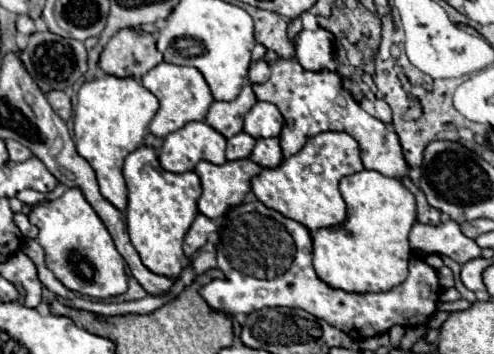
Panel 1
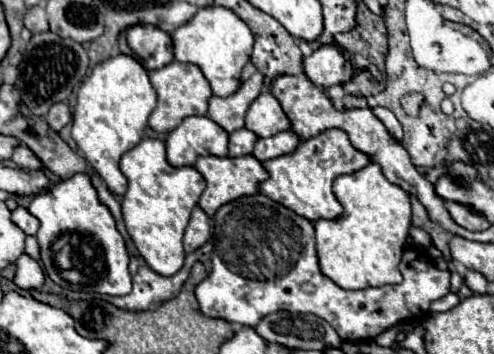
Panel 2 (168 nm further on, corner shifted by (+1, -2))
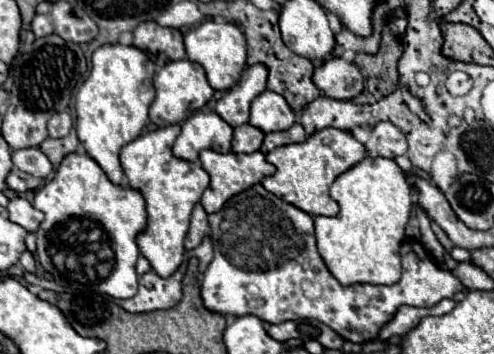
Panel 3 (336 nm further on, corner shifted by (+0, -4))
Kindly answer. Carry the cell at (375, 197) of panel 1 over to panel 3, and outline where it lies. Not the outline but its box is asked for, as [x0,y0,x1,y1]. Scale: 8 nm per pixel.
[315,158,411,284]

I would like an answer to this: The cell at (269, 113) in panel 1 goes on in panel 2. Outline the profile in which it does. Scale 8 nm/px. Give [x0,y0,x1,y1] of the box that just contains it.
[246,92,290,138]

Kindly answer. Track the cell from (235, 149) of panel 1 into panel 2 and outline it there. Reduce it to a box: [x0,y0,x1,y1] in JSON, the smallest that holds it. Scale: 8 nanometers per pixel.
[228,128,258,158]

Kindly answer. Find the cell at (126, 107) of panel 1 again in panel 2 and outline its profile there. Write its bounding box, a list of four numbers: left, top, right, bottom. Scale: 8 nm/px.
[72,54,156,196]

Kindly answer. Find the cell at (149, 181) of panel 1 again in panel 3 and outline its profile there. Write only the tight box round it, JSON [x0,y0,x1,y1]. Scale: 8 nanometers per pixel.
[121,124,209,276]

